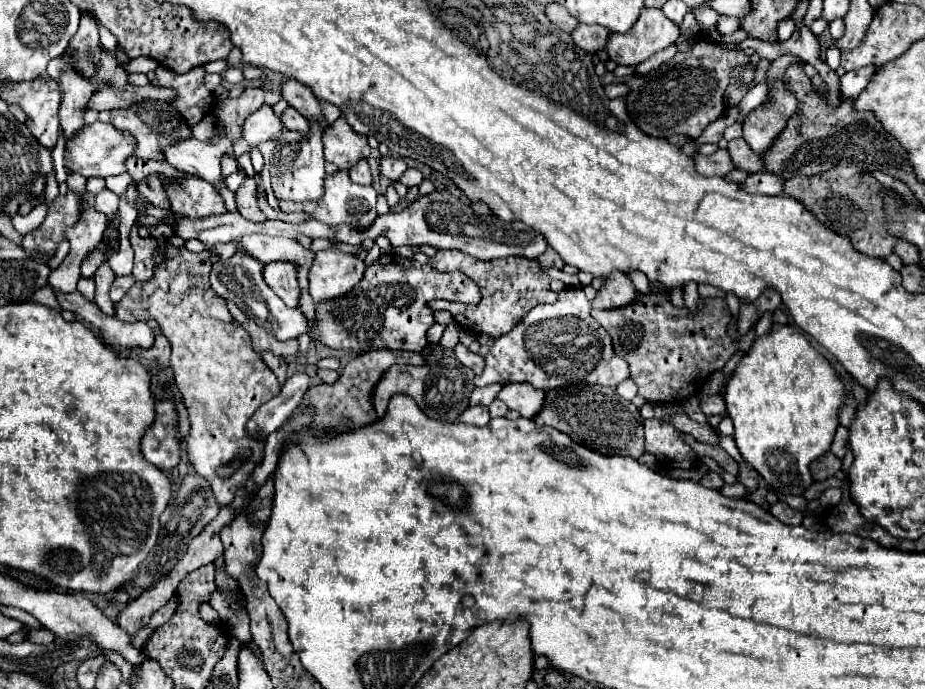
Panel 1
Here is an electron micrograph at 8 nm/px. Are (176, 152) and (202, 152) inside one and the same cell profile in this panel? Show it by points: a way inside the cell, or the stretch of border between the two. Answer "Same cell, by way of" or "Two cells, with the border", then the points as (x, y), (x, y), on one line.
Same cell, by way of (200, 161)

